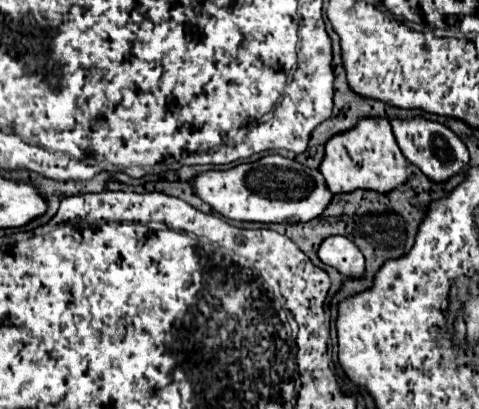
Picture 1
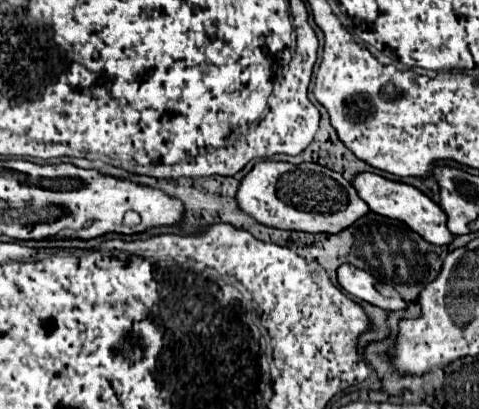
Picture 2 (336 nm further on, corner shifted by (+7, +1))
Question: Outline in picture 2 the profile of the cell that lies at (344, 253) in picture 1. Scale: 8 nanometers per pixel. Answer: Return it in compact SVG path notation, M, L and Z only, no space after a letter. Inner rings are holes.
M343 265L341 269L337 269L337 279L347 293L371 305L377 305L385 311L395 311L405 307L405 301L399 297L399 293L391 285L377 281L373 275L353 265Z

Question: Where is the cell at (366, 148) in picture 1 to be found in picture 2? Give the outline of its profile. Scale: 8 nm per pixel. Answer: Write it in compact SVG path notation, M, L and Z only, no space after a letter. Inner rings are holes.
M377 173L355 175L351 183L353 183L355 191L359 193L359 197L369 205L371 211L407 223L413 231L417 231L421 237L425 237L433 245L449 245L451 243L453 235L449 233L449 229L445 225L443 209L437 203L433 203L425 193L415 189L413 185L407 185L401 181L391 181L391 179L377 175Z

